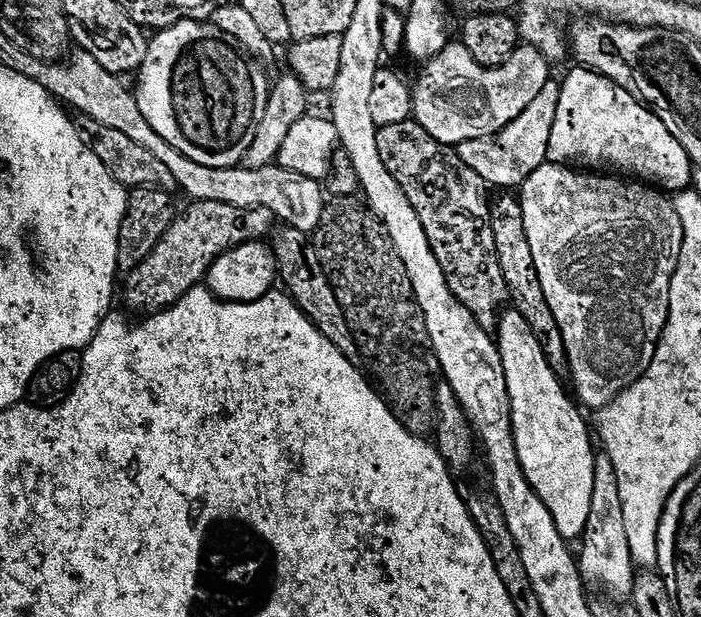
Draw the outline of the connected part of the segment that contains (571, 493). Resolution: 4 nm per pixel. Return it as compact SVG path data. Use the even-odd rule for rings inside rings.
M509 383L510 410L513 420L513 439L516 442L520 462L532 488L541 496L557 523L558 533L567 542L581 539L590 515L594 491L594 472L597 449L592 449L594 436L588 433L585 413L574 399L573 393L562 384L516 384Z

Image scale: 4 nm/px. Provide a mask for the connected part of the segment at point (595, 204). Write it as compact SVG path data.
M546 162L542 166L538 166L538 170L534 170L534 174L530 174L530 178L525 180L519 189L519 192L521 191L520 220L524 223L525 238L523 239L534 253L534 261L538 268L538 277L542 282L543 293L546 294L550 310L554 312L562 336L565 338L565 348L569 356L568 364L570 369L573 367L572 380L576 383L575 395L585 409L603 410L617 394L624 391L635 380L638 370L644 367L648 356L651 355L652 345L648 341L655 340L656 333L660 331L660 325L664 323L665 301L668 298L668 276L671 275L673 264L676 263L682 227L677 223L672 208L668 207L668 204L665 203L666 200L661 200L657 195L657 187L651 183L641 182L636 178L624 179L614 174L598 176L588 172L575 172L572 168L575 167L565 166L560 162Z

